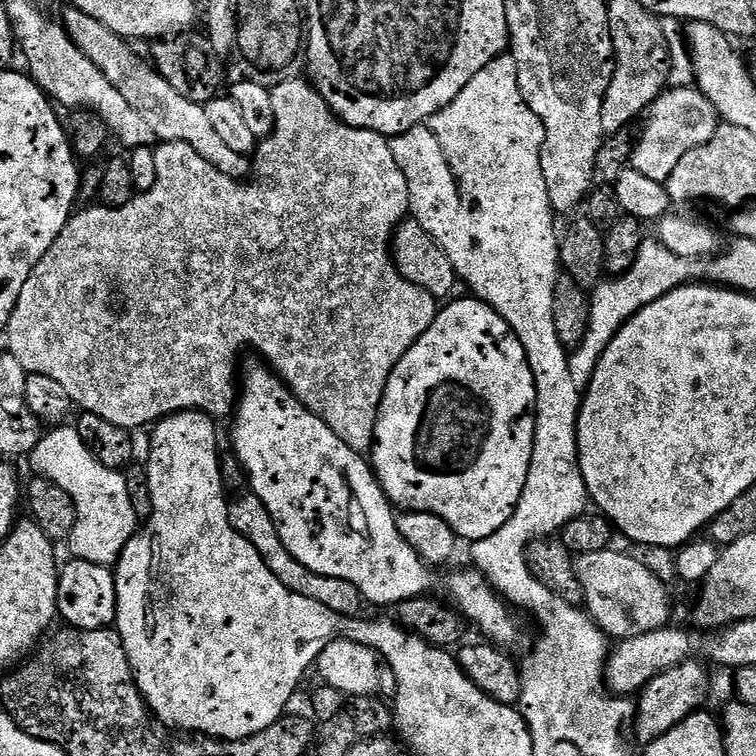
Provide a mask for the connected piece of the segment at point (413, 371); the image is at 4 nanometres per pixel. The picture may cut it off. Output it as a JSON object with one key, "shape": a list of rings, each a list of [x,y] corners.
{"shape":[[[467,298],[467,299],[468,299],[468,300],[456,300],[456,299],[453,299],[453,300],[452,300],[452,301],[451,301],[451,302],[448,302],[448,303],[452,303],[452,302],[453,302],[453,304],[448,304],[448,305],[446,305],[446,306],[445,306],[445,308],[444,308],[444,305],[443,305],[443,307],[441,307],[441,308],[440,308],[440,309],[439,309],[439,311],[437,311],[437,313],[436,313],[436,317],[435,317],[435,318],[434,318],[434,322],[433,322],[433,323],[432,323],[432,325],[431,325],[431,326],[430,326],[430,330],[426,330],[426,334],[422,334],[422,338],[418,338],[418,342],[414,342],[414,346],[410,346],[410,350],[409,350],[409,351],[408,351],[408,353],[407,353],[407,354],[405,354],[405,356],[404,356],[404,357],[403,357],[403,358],[402,358],[402,362],[398,362],[398,366],[397,366],[397,367],[396,367],[396,368],[395,368],[395,369],[394,369],[394,371],[393,371],[393,372],[392,372],[392,373],[391,373],[391,374],[390,374],[390,378],[389,378],[389,379],[388,379],[388,385],[387,385],[387,386],[386,386],[386,390],[385,390],[385,391],[384,391],[384,397],[383,397],[383,398],[382,398],[382,402],[381,402],[381,403],[380,403],[380,413],[379,413],[379,414],[378,414],[378,422],[377,422],[377,423],[376,423],[376,443],[375,443],[375,444],[373,444],[373,445],[372,445],[372,451],[371,451],[371,453],[370,453],[370,463],[371,463],[371,465],[372,465],[372,467],[373,467],[373,469],[374,469],[374,471],[375,471],[375,474],[376,474],[376,479],[377,479],[377,480],[379,480],[379,481],[380,481],[380,489],[382,489],[382,491],[383,491],[383,492],[384,492],[384,494],[385,494],[385,496],[387,496],[387,497],[388,497],[388,499],[389,499],[389,501],[391,501],[391,503],[392,503],[392,504],[393,504],[393,505],[395,505],[395,507],[396,507],[396,508],[397,508],[397,509],[400,509],[400,510],[407,510],[407,511],[409,511],[409,512],[429,512],[429,513],[430,513],[430,514],[438,514],[438,518],[442,518],[442,522],[446,522],[446,523],[447,523],[447,524],[448,524],[448,525],[450,525],[450,527],[451,527],[451,528],[453,528],[453,530],[454,530],[454,531],[456,531],[456,534],[457,534],[457,537],[459,537],[459,539],[460,539],[460,540],[461,540],[461,541],[464,541],[464,540],[465,540],[465,542],[471,542],[471,541],[474,541],[474,540],[481,540],[481,539],[482,539],[482,538],[490,538],[490,534],[494,534],[494,533],[495,533],[495,532],[497,532],[497,531],[498,531],[498,530],[502,530],[502,526],[506,526],[506,522],[510,522],[510,518],[511,518],[511,517],[512,517],[512,515],[513,515],[513,514],[514,514],[514,510],[515,510],[515,509],[516,509],[516,507],[517,507],[517,506],[518,506],[518,502],[519,502],[519,501],[520,501],[520,499],[521,499],[521,498],[522,498],[522,490],[523,490],[523,489],[524,489],[524,487],[525,487],[525,486],[526,486],[526,478],[527,478],[527,477],[528,477],[528,475],[529,475],[529,474],[530,474],[530,462],[531,462],[531,461],[532,461],[532,455],[533,455],[533,454],[534,454],[534,434],[535,434],[535,433],[536,433],[536,413],[535,413],[535,411],[534,411],[534,409],[535,409],[535,407],[536,407],[536,387],[535,387],[535,386],[534,386],[534,374],[533,374],[533,373],[532,373],[532,371],[531,371],[531,370],[530,370],[530,362],[529,362],[529,361],[528,361],[528,359],[527,359],[527,358],[526,358],[526,350],[525,350],[525,349],[524,349],[524,347],[523,347],[523,346],[522,346],[522,342],[521,342],[521,341],[520,341],[520,340],[519,340],[519,338],[518,338],[518,337],[516,337],[516,335],[515,335],[515,334],[514,334],[514,330],[513,330],[513,329],[512,329],[512,328],[511,328],[511,327],[510,327],[510,325],[509,325],[509,324],[507,324],[507,323],[506,323],[506,322],[505,322],[505,321],[504,321],[504,319],[503,319],[503,318],[501,318],[501,317],[500,317],[500,316],[499,316],[499,315],[498,315],[498,314],[497,314],[497,312],[495,312],[495,311],[494,311],[494,310],[493,310],[493,308],[491,308],[491,307],[490,307],[490,306],[489,306],[489,304],[483,304],[483,303],[482,303],[482,301],[480,301],[480,300],[477,300],[477,299],[475,299],[475,298]]]}

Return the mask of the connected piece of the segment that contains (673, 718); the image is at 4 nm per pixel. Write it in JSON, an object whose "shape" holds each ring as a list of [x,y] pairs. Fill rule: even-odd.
{"shape":[[[690,659],[658,674],[658,678],[651,680],[643,692],[639,693],[634,736],[637,741],[641,740],[641,745],[653,744],[658,738],[662,738],[662,734],[666,734],[666,730],[674,730],[678,722],[707,705],[704,703],[708,700],[708,672],[703,668],[703,663],[696,663],[700,662]]]}

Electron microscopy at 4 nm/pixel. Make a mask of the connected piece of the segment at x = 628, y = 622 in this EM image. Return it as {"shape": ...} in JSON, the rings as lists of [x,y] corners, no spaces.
{"shape":[[[616,551],[575,557],[580,589],[584,592],[583,603],[592,621],[616,642],[638,632],[669,627],[672,600],[668,597],[667,586],[642,561]]]}

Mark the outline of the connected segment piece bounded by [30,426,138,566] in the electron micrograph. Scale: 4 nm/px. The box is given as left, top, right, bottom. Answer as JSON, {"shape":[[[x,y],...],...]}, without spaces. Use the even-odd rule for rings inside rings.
{"shape":[[[56,426],[45,431],[44,437],[34,446],[30,463],[37,477],[48,477],[66,490],[77,508],[77,520],[66,546],[77,560],[94,562],[98,566],[112,566],[120,559],[122,550],[134,539],[138,521],[126,490],[124,472],[102,466],[98,458],[82,442],[75,426]],[[68,427],[68,428],[64,428]]]}

